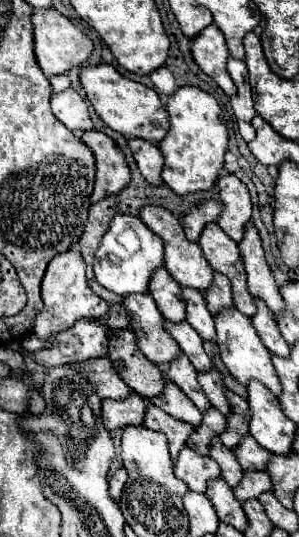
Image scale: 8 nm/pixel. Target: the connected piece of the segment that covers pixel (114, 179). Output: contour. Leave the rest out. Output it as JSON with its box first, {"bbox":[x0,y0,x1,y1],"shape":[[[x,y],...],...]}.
{"bbox":[80,130,132,204],"shape":[[[96,130],[84,132],[80,140],[90,146],[96,158],[96,184],[90,198],[92,204],[108,198],[108,194],[118,194],[120,190],[124,190],[132,176],[126,158],[116,142]]]}

